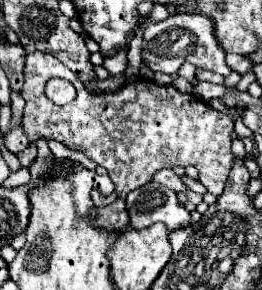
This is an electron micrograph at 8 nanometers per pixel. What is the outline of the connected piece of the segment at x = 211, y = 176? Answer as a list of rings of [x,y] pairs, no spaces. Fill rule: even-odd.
[[[33,52],[25,60],[25,86],[21,92],[25,100],[23,128],[29,144],[37,140],[57,140],[71,150],[81,150],[97,166],[103,166],[115,184],[117,200],[105,208],[91,208],[89,218],[95,228],[113,230],[129,226],[129,214],[125,210],[125,198],[131,190],[151,182],[151,176],[161,168],[195,166],[199,170],[199,182],[207,192],[221,196],[231,172],[231,132],[233,118],[227,112],[219,112],[193,94],[181,94],[173,86],[159,86],[147,80],[135,80],[125,84],[117,92],[91,94],[83,82],[55,56],[45,52]],[[51,78],[69,80],[77,96],[69,104],[55,104],[45,96],[45,82]]]

